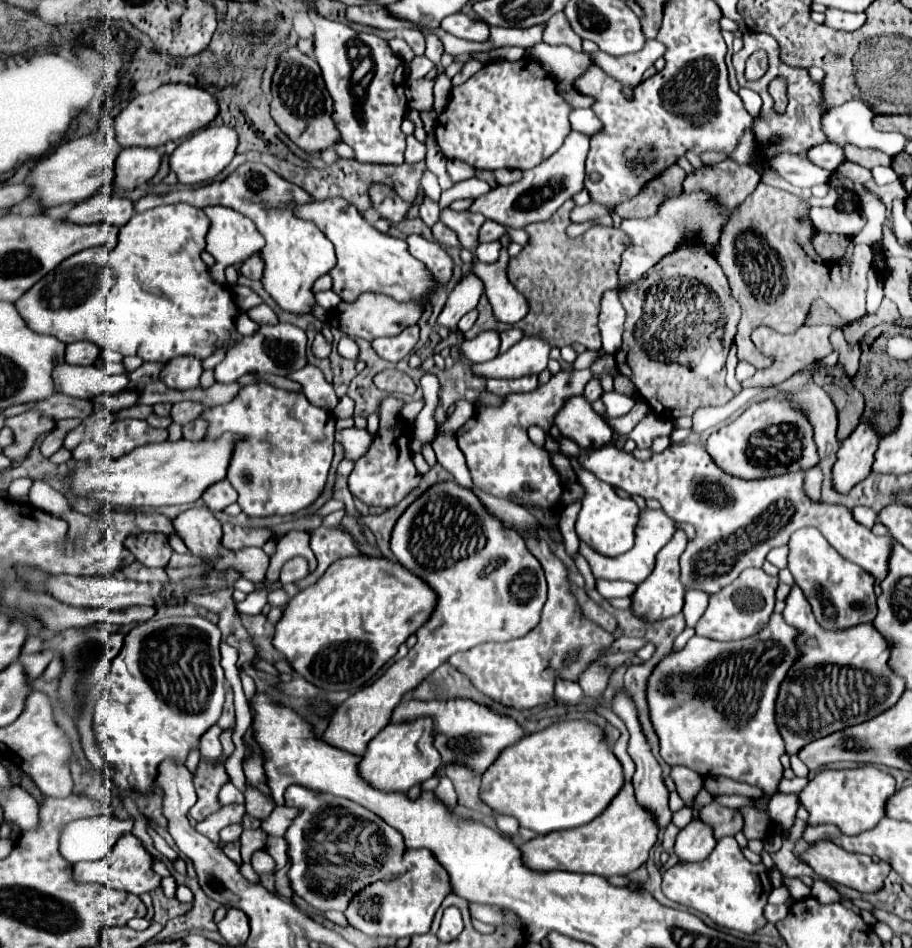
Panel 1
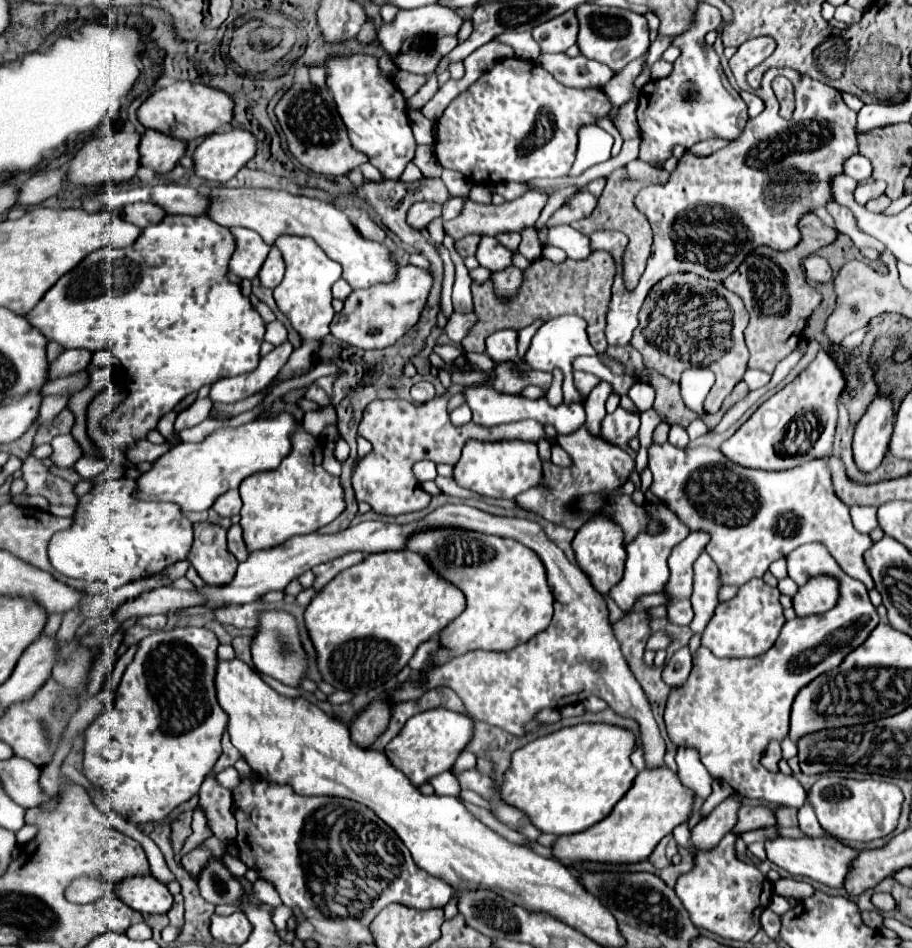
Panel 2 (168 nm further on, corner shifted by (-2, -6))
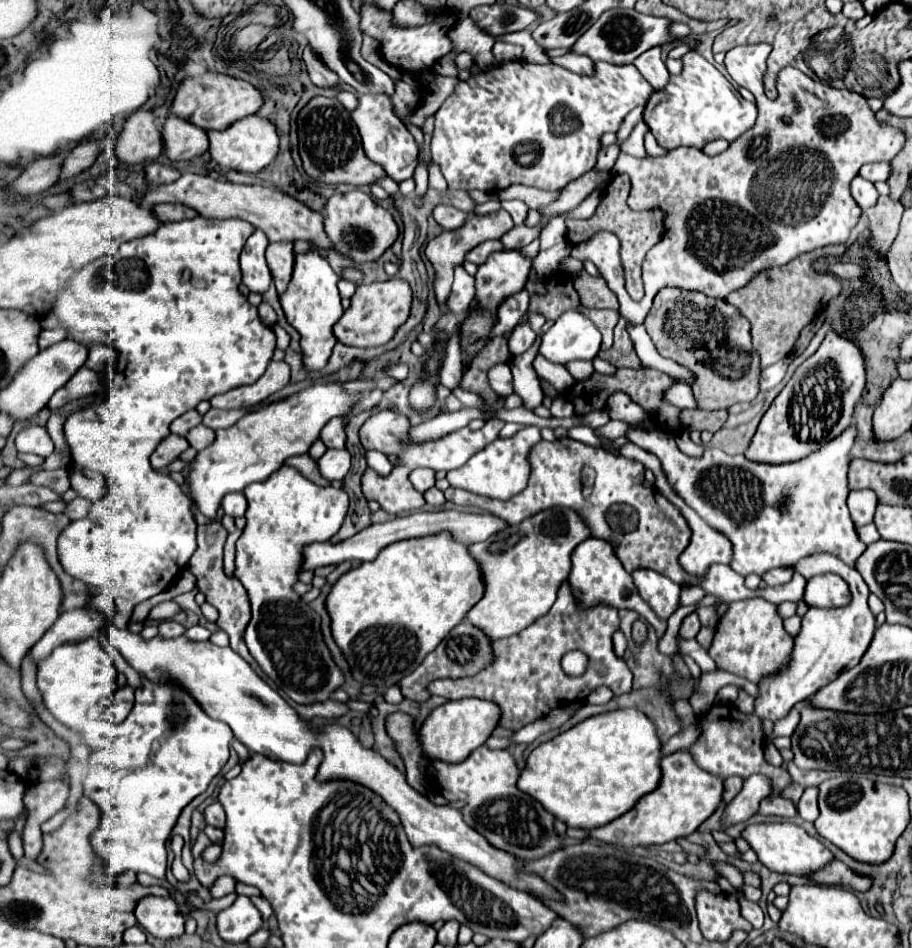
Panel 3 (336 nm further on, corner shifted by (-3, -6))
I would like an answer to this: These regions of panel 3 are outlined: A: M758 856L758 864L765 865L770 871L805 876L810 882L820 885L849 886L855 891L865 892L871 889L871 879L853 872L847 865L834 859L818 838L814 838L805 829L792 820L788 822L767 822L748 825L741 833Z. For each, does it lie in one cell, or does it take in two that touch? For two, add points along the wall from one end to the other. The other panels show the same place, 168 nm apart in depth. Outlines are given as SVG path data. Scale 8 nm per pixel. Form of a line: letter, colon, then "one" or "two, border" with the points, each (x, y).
A: two, border (834, 859), (819, 869), (805, 876)

